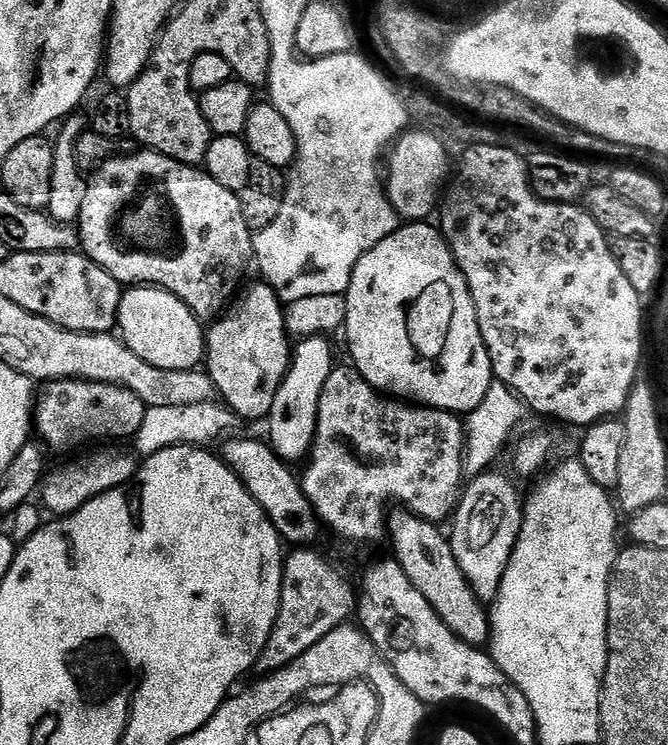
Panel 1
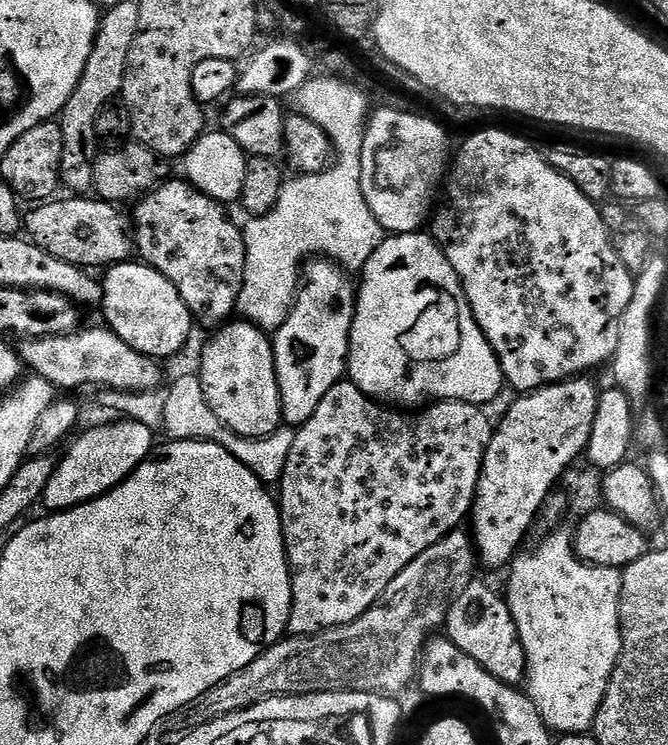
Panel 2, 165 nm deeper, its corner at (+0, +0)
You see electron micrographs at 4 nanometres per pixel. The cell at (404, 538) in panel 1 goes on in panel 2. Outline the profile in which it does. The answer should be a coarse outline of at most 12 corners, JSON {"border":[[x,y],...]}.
{"border":[[484,584],[449,603],[448,639],[486,674],[523,685],[507,599]]}

